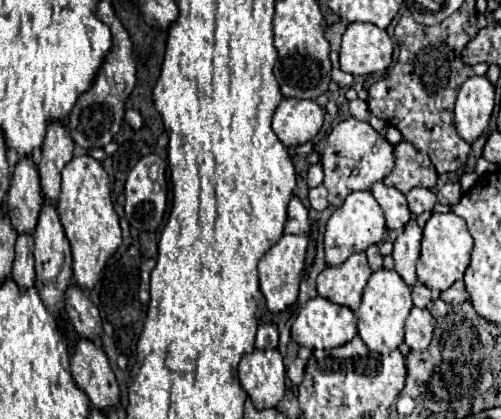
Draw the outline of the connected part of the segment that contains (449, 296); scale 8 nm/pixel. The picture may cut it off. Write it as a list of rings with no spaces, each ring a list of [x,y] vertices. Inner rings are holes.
[[[458,280],[454,282],[446,292],[440,294],[444,302],[448,304],[462,304],[468,300],[468,292],[466,292],[466,286],[464,286],[464,280]]]

